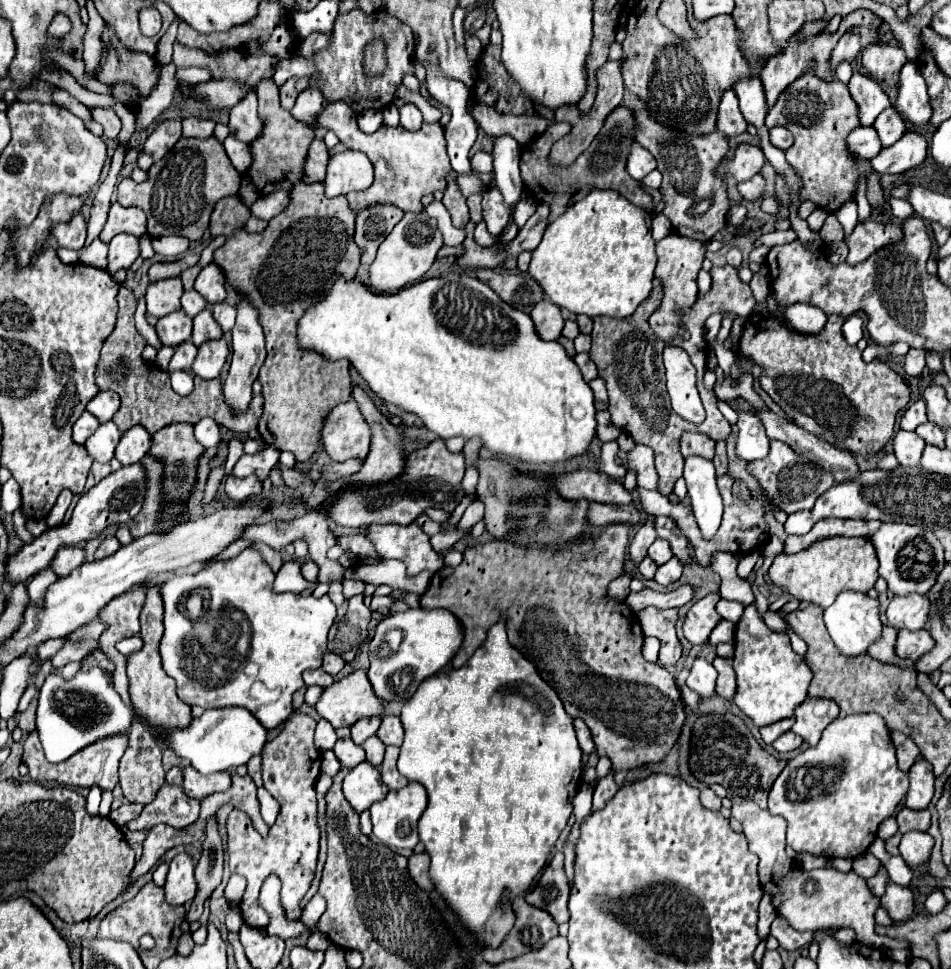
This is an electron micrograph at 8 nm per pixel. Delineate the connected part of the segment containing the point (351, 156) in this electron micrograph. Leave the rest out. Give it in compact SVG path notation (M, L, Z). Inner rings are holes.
M346 150L334 154L326 170L326 196L334 198L354 190L364 190L372 184L372 162L362 152Z

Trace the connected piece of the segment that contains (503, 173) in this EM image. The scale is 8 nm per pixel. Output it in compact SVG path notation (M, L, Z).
M502 134L494 140L494 184L500 188L504 202L516 204L520 200L524 182L520 178L518 170L518 160L520 160L520 150L518 142L510 134Z

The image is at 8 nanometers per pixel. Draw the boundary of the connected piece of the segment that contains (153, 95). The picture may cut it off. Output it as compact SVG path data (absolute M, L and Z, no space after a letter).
M174 64L162 66L158 84L150 92L150 96L140 102L140 112L136 112L136 128L146 128L170 106L176 86L178 86L176 66Z

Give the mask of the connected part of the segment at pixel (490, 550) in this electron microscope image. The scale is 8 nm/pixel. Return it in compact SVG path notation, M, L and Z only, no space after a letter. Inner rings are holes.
M612 524L600 534L582 540L574 546L514 546L504 540L492 540L486 544L472 544L464 552L464 560L456 568L440 568L428 590L420 596L420 606L426 610L444 608L454 610L464 630L464 640L452 658L454 668L462 668L474 650L484 642L486 630L498 620L498 614L508 616L510 644L518 648L540 672L540 676L556 690L568 716L580 718L588 724L596 752L608 756L612 770L632 770L648 762L660 762L676 744L686 712L676 692L674 676L660 664L646 662L642 658L644 634L638 624L638 616L626 606L608 598L608 584L624 572L628 548L628 526Z

